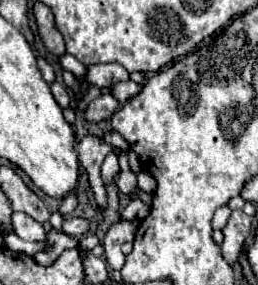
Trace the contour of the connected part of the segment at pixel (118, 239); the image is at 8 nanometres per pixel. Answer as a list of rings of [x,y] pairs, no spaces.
[[[119,221],[112,225],[107,231],[103,245],[105,245],[105,257],[107,263],[113,269],[121,269],[125,263],[125,255],[121,251],[121,246],[127,241],[133,241],[135,233],[137,232],[137,225],[129,221]]]

